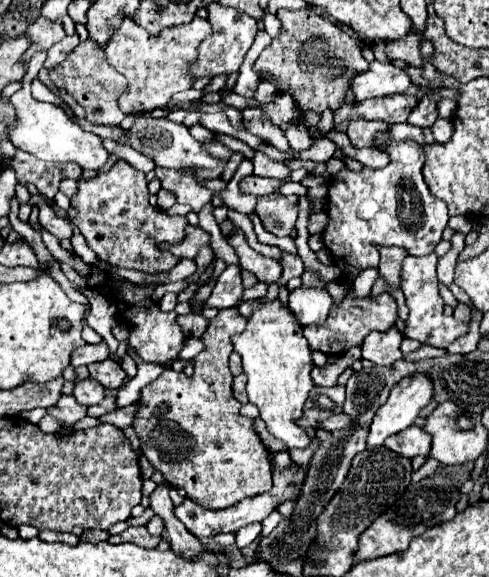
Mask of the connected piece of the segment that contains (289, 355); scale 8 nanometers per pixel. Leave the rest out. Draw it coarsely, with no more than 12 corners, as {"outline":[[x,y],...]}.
{"outline":[[278,298],[232,336],[248,400],[288,448],[310,438],[296,420],[314,362]]}

